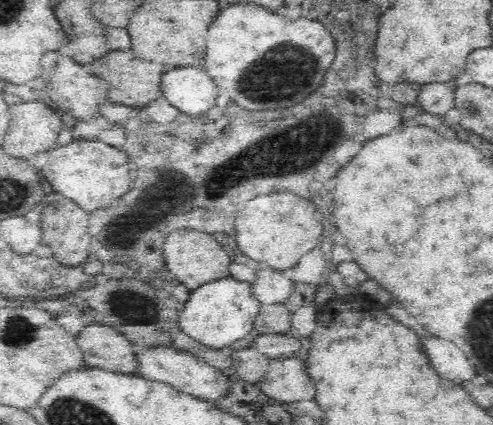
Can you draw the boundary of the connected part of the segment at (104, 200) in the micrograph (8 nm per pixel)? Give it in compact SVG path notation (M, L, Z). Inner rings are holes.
M78 140L68 146L48 150L46 154L50 162L42 170L42 174L52 184L54 192L60 192L64 198L74 200L86 212L110 206L112 200L124 196L132 188L128 172L128 156L100 140Z

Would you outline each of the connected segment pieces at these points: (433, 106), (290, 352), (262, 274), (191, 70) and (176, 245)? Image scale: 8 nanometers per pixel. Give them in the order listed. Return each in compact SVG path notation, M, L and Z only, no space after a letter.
M433 82L430 85L422 85L417 88L419 91L418 105L422 106L423 112L444 116L448 110L455 106L454 90L456 84L452 82Z
M288 333L256 334L253 347L270 360L292 358L302 350L300 341Z
M266 266L256 273L253 291L262 305L283 303L292 296L295 284L290 278L284 276L284 270Z
M184 66L164 74L162 94L180 112L193 117L217 105L218 88L206 74L206 70L196 66Z
M192 228L173 230L163 244L166 260L162 264L166 265L166 270L175 276L174 280L192 290L207 282L230 277L229 266L233 263L232 253L228 251L228 248L224 248L223 241L218 242L218 240L212 238L211 234L204 234L201 230Z

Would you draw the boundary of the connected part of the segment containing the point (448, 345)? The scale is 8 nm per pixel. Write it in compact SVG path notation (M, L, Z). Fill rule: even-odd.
M430 336L430 338L422 338L422 348L436 374L440 374L442 378L464 382L464 380L472 381L477 376L474 372L475 368L470 366L468 358L454 342Z

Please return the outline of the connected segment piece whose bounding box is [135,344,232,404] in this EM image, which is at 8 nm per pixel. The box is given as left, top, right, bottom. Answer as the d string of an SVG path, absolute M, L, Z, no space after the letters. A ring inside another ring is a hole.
M162 344L148 346L148 350L143 354L135 355L135 364L138 367L139 377L150 381L167 382L176 391L190 394L203 401L213 401L216 404L228 395L231 388L232 377L228 378L228 376L221 374L216 368L206 364L205 360L194 354L172 346Z

